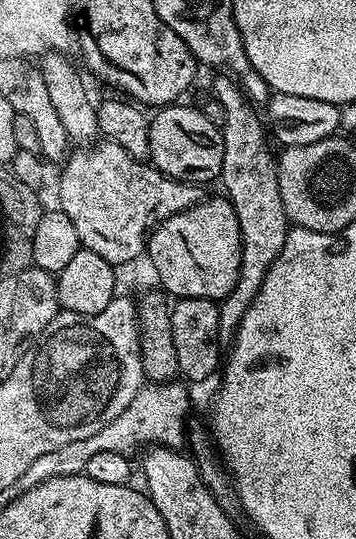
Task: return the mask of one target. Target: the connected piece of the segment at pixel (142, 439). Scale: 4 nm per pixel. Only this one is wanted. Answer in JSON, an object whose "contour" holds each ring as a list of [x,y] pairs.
{"contour":[[[182,382],[143,383],[136,398],[132,398],[132,402],[124,410],[124,414],[104,426],[104,430],[88,438],[80,438],[80,442],[68,442],[68,446],[60,446],[60,450],[51,450],[48,454],[36,458],[36,462],[32,462],[32,466],[28,466],[26,473],[18,480],[17,491],[27,492],[40,482],[48,482],[48,478],[81,476],[85,473],[89,460],[100,450],[134,454],[137,448],[145,449],[147,446],[181,449],[188,432],[186,415],[190,412],[190,392],[185,387],[189,388]]]}

